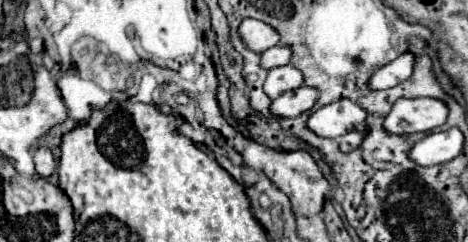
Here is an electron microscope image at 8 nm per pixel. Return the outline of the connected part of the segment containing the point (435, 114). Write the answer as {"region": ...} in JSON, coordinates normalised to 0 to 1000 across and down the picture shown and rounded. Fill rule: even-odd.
{"region":[[[859,405],[821,488],[825,554],[919,545],[953,504],[957,446],[927,405]]]}

